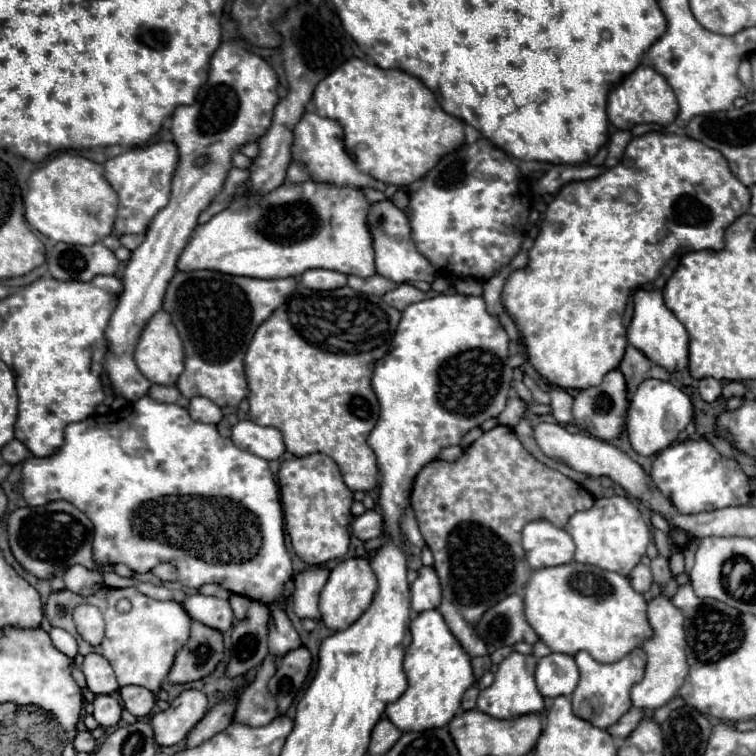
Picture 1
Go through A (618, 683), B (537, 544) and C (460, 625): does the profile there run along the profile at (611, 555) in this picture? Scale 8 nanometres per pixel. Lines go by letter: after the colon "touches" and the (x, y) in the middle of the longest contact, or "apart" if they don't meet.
A: apart
B: touches (572, 540)
C: touches (579, 511)

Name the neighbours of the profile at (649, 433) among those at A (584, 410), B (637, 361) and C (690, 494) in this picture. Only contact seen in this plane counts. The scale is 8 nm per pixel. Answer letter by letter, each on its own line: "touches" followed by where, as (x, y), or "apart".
A: touches (627, 414)
B: touches (645, 380)
C: touches (666, 447)

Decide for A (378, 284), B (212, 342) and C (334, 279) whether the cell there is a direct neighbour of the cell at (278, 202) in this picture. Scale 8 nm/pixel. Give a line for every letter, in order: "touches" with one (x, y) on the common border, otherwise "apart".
A: touches (361, 276)
B: touches (235, 275)
C: touches (325, 268)

